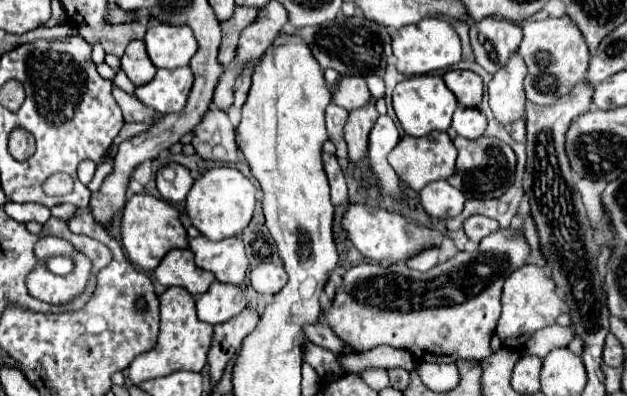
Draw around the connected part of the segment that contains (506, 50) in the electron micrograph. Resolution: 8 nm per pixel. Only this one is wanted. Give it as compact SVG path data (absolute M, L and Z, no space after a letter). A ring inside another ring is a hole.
M483 18L473 24L469 34L475 62L491 74L501 70L523 42L523 32L519 26L493 18Z

